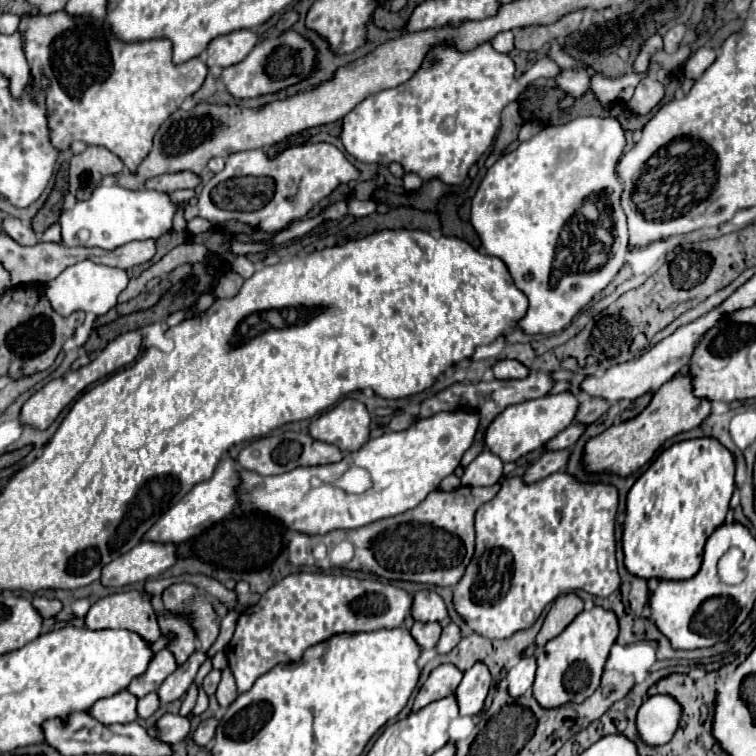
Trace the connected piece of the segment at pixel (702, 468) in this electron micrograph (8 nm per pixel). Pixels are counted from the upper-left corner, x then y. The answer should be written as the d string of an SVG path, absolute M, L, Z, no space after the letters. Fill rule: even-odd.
M696 438L676 442L666 448L650 468L634 482L626 500L624 522L624 562L630 574L644 580L686 580L692 578L702 564L704 542L724 522L728 502L734 492L734 456L716 438Z

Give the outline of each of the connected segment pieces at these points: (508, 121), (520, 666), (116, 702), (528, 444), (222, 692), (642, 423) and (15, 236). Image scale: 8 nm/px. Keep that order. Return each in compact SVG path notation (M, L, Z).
M512 102L502 110L502 130L494 142L494 150L504 152L512 140L518 138L518 128L522 124L522 116L518 114L518 104Z
M522 656L516 666L510 668L506 682L508 682L508 694L512 698L522 696L532 684L534 684L534 672L536 672L536 658L534 656Z
M122 690L114 696L94 702L94 708L90 708L88 714L102 724L126 724L136 720L136 702L136 696L132 696L128 690Z
M562 392L556 396L542 396L536 400L514 404L494 418L494 422L486 430L484 444L502 462L516 462L520 456L544 446L550 438L554 438L558 432L570 426L574 420L576 408L578 408L578 400L570 392Z
M226 668L222 670L222 680L218 684L218 690L216 690L216 698L220 702L222 708L230 706L234 702L234 698L238 696L238 690L236 690L236 682L234 682L234 676L232 672Z
M686 374L676 376L676 378L668 380L658 392L654 392L650 404L646 406L646 410L642 414L638 414L632 420L614 424L608 430L604 430L602 434L590 438L584 446L582 464L584 464L586 472L592 472L592 474L612 472L612 474L618 474L622 478L630 476L636 470L640 470L646 462L650 462L654 452L668 438L700 426L700 422L708 414L710 414L710 402L702 400L702 398L694 398L690 378Z
M6 216L6 218L2 220L2 230L4 230L12 240L16 240L20 246L34 246L34 244L38 244L38 238L36 238L34 230L32 230L28 224L24 224L22 220L14 218L14 216Z

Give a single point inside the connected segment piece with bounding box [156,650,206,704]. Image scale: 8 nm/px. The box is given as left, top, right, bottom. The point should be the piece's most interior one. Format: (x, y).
(175, 686)

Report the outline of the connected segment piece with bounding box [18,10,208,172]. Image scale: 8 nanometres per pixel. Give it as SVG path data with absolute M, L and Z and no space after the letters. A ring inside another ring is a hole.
M64 10L50 16L42 14L22 14L18 30L22 34L22 50L30 66L30 74L36 84L40 84L42 74L48 78L46 108L48 108L48 128L50 142L58 150L66 150L74 140L86 144L104 146L114 152L130 172L148 156L152 148L152 138L160 124L180 108L184 98L192 96L206 78L206 64L200 58L192 58L184 64L172 62L172 42L168 38L154 38L144 42L122 42L118 40L106 20L92 16L70 16Z

